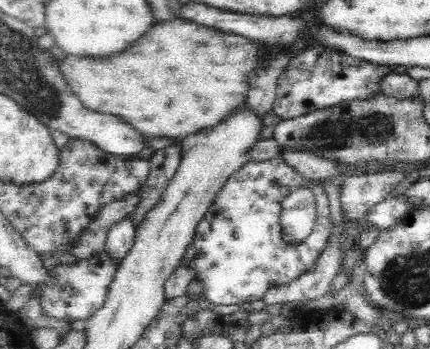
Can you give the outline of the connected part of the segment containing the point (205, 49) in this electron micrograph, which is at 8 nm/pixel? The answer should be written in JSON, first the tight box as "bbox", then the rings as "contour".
{"bbox":[59,18,260,143],"contour":[[[175,18],[156,23],[136,45],[112,57],[59,56],[60,70],[84,107],[120,115],[144,140],[168,137],[181,143],[246,105],[250,79],[260,67],[257,46],[244,37]]]}

